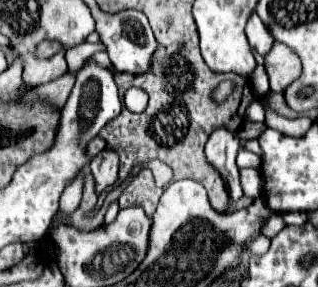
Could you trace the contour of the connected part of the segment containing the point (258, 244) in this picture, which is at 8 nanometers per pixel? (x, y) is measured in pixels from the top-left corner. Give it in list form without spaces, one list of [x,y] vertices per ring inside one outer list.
[[[259,235],[257,239],[253,239],[253,241],[251,241],[249,249],[251,249],[251,253],[253,253],[253,255],[263,255],[263,253],[269,249],[269,245],[271,245],[271,239],[269,239],[269,237],[265,237],[265,235]]]

